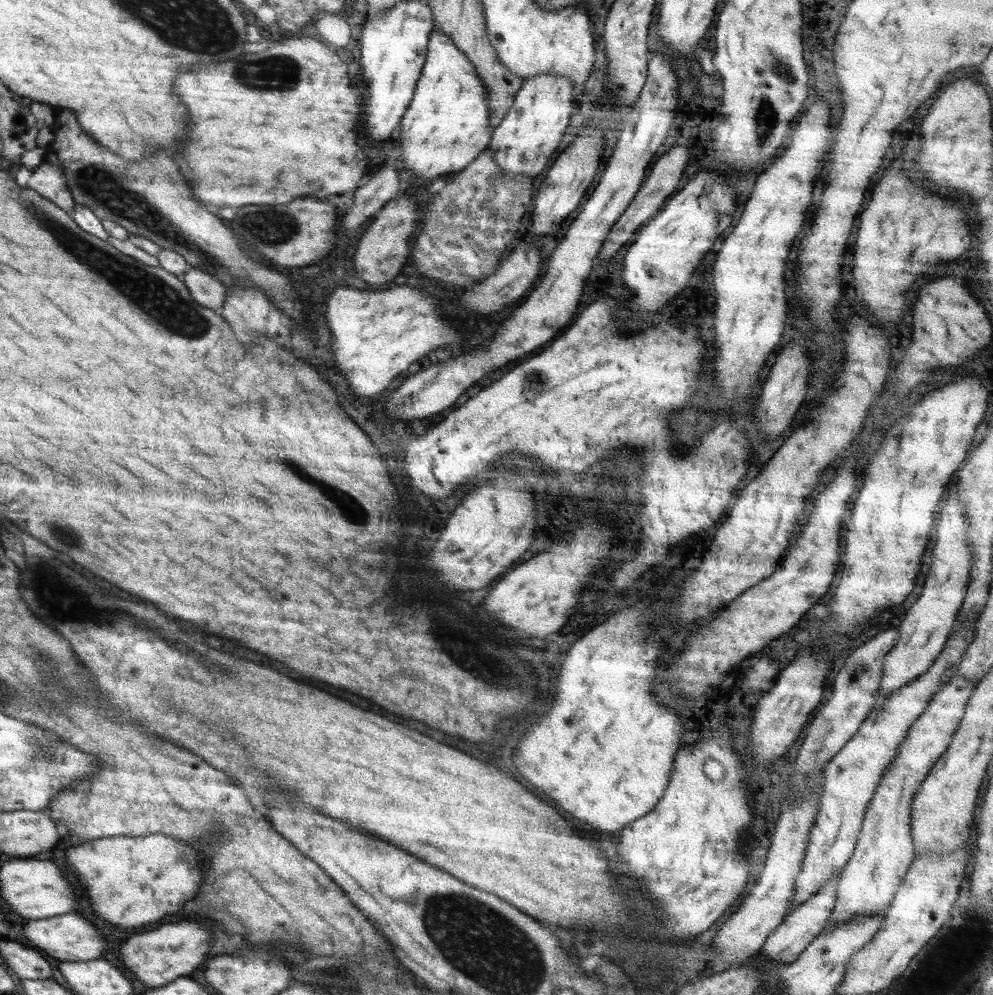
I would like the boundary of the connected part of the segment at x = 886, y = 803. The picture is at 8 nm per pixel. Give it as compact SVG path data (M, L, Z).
M956 673L946 684L946 688L931 696L925 711L908 730L907 736L899 745L895 762L892 762L888 772L883 774L877 792L870 799L856 849L841 870L836 905L823 930L858 920L862 916L876 916L888 910L904 875L914 860L912 799L920 789L920 783L928 775L930 767L948 749L973 690L972 682Z

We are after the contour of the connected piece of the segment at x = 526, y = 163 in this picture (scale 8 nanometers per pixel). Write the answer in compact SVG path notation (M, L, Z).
M542 74L522 82L520 90L507 115L492 131L487 149L494 152L495 164L508 172L524 174L534 179L550 162L566 132L566 126L573 113L573 92L575 87L566 76Z

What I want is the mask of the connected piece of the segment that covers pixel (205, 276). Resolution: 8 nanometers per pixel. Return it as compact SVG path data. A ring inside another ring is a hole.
M188 265L183 281L190 291L190 295L198 304L202 304L206 308L224 306L226 287L208 271Z

